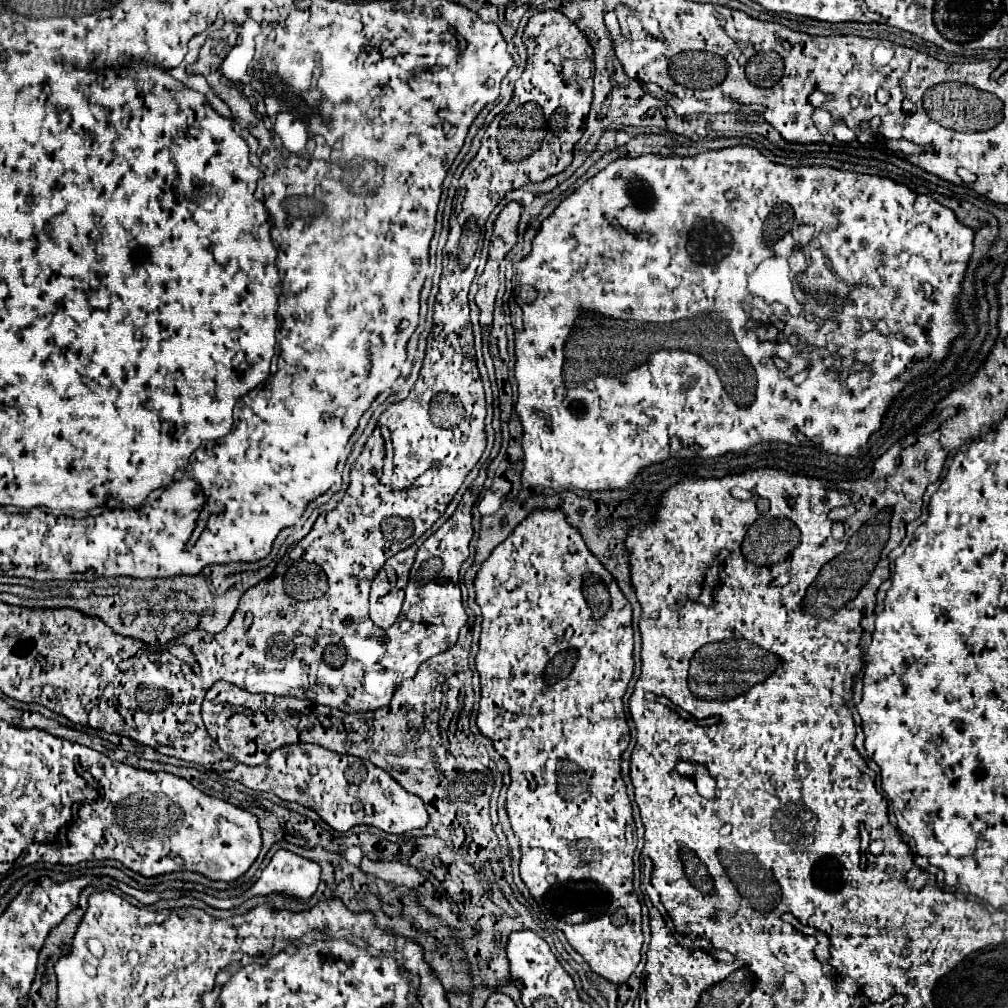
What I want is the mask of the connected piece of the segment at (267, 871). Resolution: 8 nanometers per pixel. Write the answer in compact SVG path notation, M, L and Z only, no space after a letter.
M279 849L271 863L263 869L257 883L253 883L239 901L247 901L255 895L271 895L279 893L291 897L299 903L307 903L319 885L319 865L303 859L287 849Z

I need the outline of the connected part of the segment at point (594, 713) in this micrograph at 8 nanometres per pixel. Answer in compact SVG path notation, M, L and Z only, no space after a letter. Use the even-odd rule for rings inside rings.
M535 509L523 519L513 533L493 549L491 557L481 565L475 575L475 591L477 591L477 605L483 613L483 629L479 637L479 653L475 657L475 665L481 677L481 705L477 713L477 727L479 731L493 741L495 751L509 763L511 783L507 789L505 809L511 821L511 829L519 839L521 849L521 863L519 875L527 885L531 897L539 903L543 915L561 929L569 941L569 945L589 963L591 971L599 977L621 985L625 983L639 963L639 953L643 945L641 933L641 905L637 893L633 891L633 851L635 845L625 841L625 827L633 823L631 815L631 801L627 797L625 783L619 773L621 753L629 745L629 725L625 721L623 711L623 695L627 683L633 677L633 627L631 627L631 605L623 597L617 587L613 575L601 565L601 561L587 549L579 529L567 523L567 515L561 509ZM523 771L531 771L535 779L535 789L529 787Z

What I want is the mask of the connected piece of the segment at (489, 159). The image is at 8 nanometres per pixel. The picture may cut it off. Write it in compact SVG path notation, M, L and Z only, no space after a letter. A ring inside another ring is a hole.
M543 11L529 19L525 33L523 33L523 43L527 47L527 65L525 65L523 75L515 83L515 93L511 97L509 105L505 107L505 111L501 115L497 115L491 121L491 125L487 127L483 139L481 139L479 153L471 159L471 163L465 167L465 171L459 179L459 189L465 191L465 195L463 195L463 203L455 205L453 217L457 219L461 229L469 221L475 221L477 227L483 229L489 213L499 205L499 201L509 191L519 189L527 183L541 183L541 181L565 171L565 167L573 161L573 147L583 135L585 117L591 107L591 83L583 81L575 73L565 77L563 63L573 57L581 57L581 55L591 57L593 55L593 49L589 47L587 37L571 21L567 21L565 15L561 15L557 11Z

